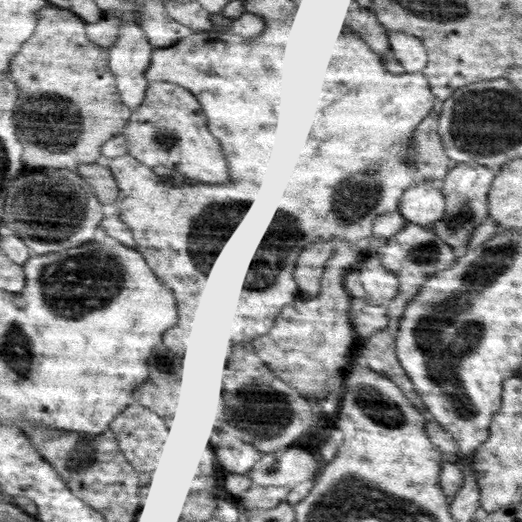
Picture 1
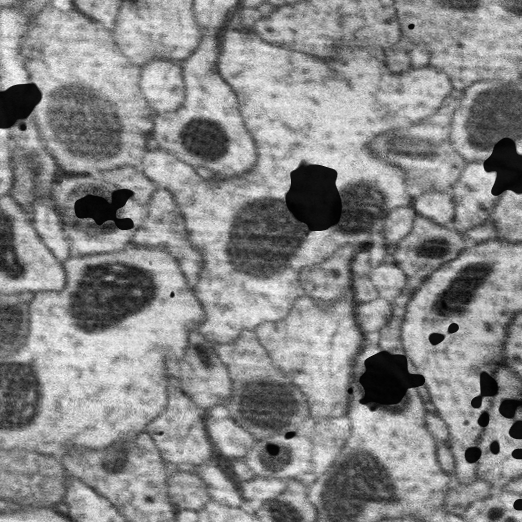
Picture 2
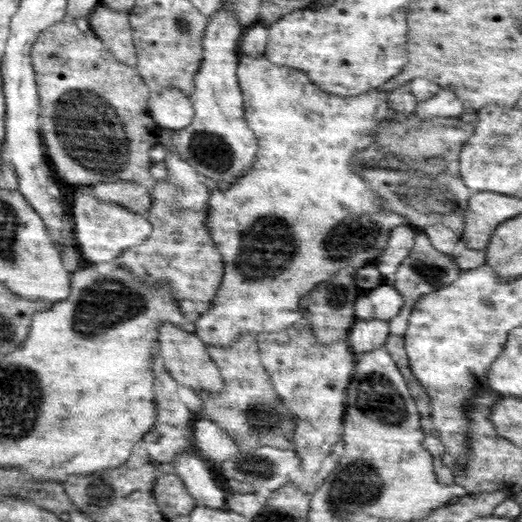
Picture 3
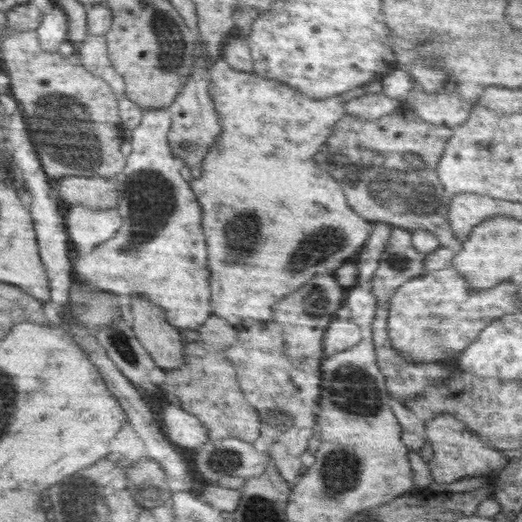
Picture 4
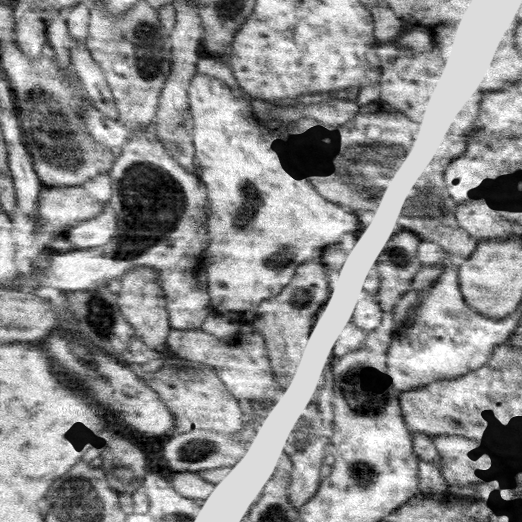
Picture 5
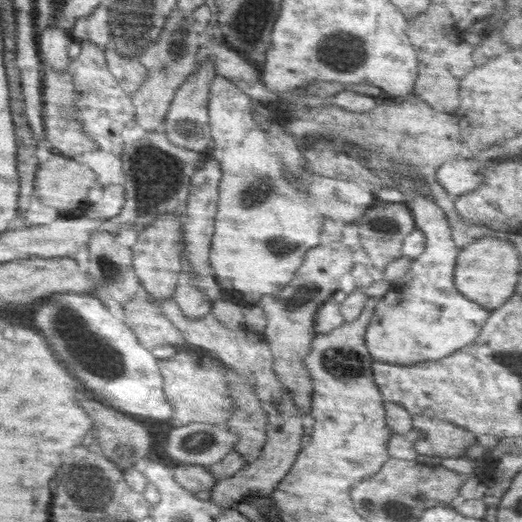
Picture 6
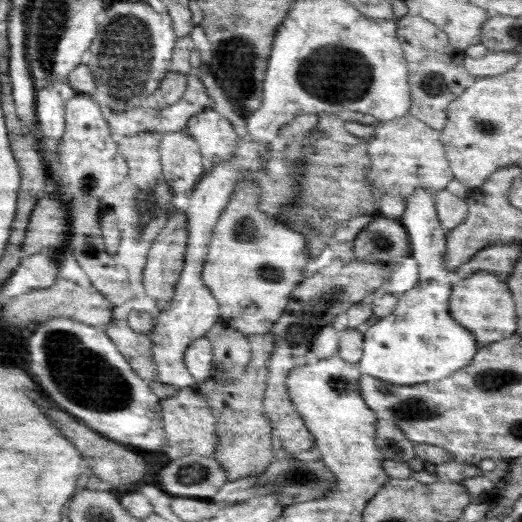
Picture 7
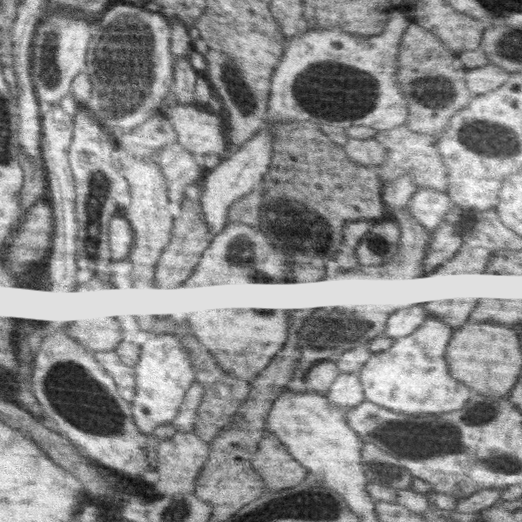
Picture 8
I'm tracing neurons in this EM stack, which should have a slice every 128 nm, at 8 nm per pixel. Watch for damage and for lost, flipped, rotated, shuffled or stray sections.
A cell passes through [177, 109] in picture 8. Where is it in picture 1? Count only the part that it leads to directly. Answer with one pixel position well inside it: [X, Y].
[332, 136]

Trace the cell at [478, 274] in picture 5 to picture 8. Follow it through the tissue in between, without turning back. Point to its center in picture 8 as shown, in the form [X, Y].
[493, 372]

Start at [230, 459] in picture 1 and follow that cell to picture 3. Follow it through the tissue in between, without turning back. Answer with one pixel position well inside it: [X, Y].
[211, 441]

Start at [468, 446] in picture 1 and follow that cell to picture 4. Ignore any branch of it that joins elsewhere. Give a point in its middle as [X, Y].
[435, 313]

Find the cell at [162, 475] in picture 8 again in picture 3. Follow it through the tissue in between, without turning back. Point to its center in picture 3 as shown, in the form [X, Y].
[251, 413]

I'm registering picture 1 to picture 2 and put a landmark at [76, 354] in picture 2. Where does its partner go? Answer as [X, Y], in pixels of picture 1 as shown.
[40, 355]

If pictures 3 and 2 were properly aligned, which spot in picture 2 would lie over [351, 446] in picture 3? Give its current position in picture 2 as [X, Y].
[353, 430]

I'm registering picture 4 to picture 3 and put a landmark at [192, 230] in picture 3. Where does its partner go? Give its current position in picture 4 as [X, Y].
[166, 223]

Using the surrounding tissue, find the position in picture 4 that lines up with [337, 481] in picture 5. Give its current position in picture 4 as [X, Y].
[318, 472]

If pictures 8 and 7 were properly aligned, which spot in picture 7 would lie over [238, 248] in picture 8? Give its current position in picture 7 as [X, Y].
[236, 240]

